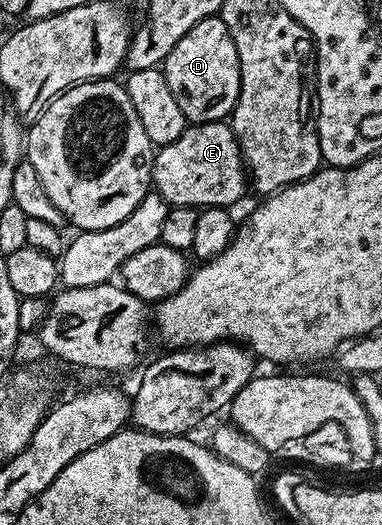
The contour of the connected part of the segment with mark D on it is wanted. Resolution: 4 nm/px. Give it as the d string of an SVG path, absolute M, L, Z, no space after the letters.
M222 16L201 19L201 23L197 23L175 44L173 51L169 51L161 68L165 83L169 83L169 91L173 91L173 99L177 99L181 111L185 111L188 122L200 125L230 118L237 103L241 71L237 47L233 47L229 27L225 27Z

